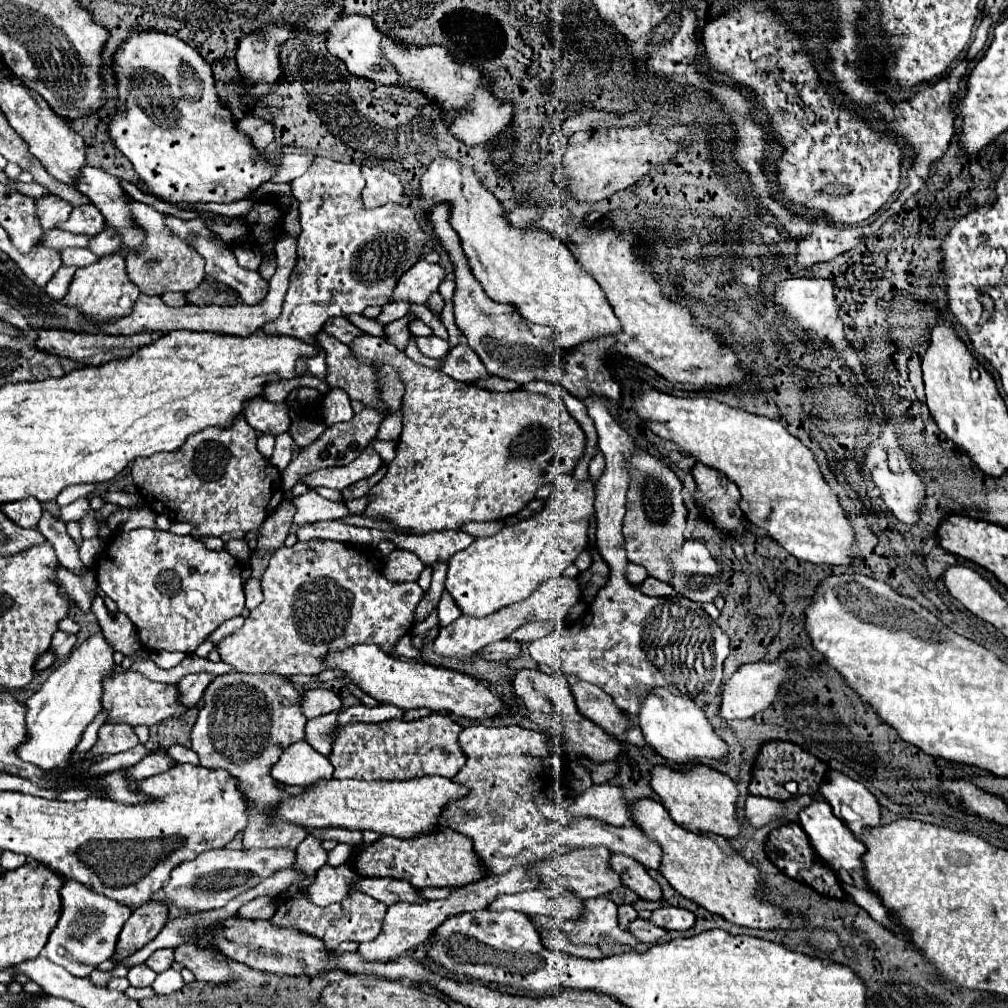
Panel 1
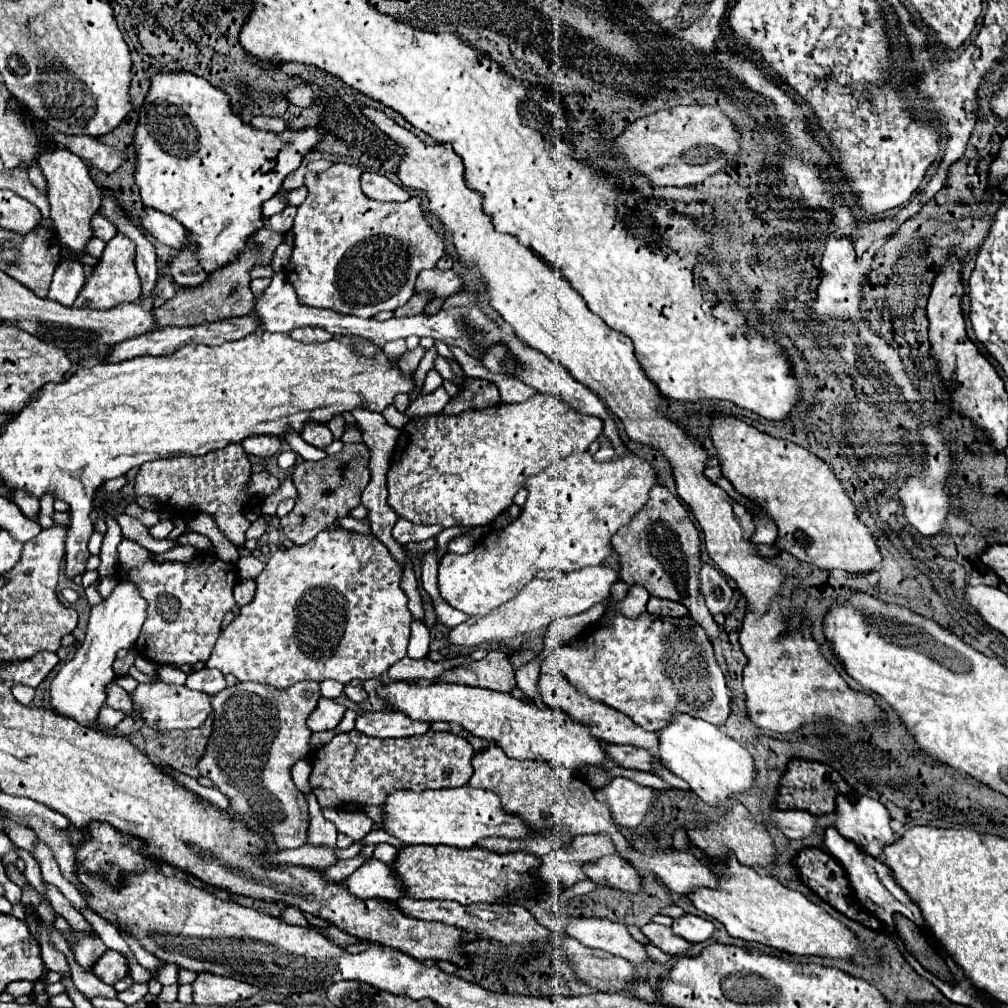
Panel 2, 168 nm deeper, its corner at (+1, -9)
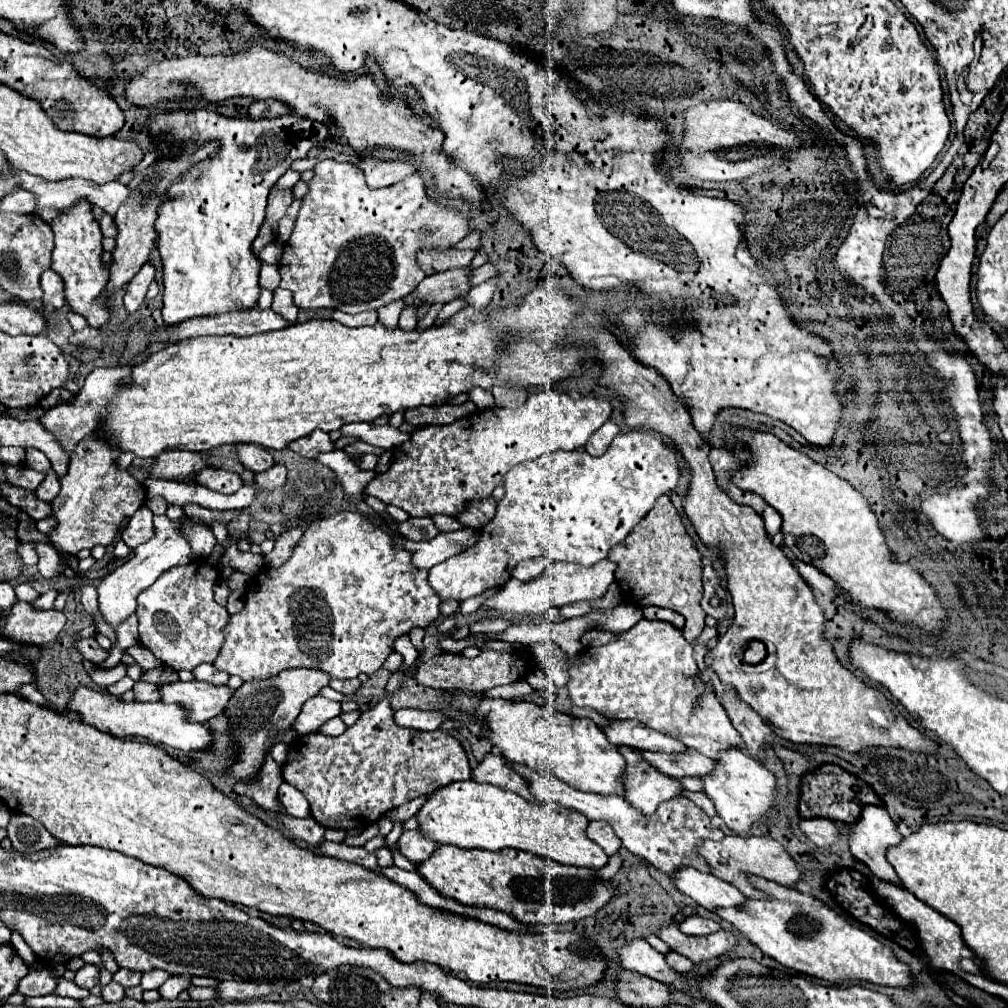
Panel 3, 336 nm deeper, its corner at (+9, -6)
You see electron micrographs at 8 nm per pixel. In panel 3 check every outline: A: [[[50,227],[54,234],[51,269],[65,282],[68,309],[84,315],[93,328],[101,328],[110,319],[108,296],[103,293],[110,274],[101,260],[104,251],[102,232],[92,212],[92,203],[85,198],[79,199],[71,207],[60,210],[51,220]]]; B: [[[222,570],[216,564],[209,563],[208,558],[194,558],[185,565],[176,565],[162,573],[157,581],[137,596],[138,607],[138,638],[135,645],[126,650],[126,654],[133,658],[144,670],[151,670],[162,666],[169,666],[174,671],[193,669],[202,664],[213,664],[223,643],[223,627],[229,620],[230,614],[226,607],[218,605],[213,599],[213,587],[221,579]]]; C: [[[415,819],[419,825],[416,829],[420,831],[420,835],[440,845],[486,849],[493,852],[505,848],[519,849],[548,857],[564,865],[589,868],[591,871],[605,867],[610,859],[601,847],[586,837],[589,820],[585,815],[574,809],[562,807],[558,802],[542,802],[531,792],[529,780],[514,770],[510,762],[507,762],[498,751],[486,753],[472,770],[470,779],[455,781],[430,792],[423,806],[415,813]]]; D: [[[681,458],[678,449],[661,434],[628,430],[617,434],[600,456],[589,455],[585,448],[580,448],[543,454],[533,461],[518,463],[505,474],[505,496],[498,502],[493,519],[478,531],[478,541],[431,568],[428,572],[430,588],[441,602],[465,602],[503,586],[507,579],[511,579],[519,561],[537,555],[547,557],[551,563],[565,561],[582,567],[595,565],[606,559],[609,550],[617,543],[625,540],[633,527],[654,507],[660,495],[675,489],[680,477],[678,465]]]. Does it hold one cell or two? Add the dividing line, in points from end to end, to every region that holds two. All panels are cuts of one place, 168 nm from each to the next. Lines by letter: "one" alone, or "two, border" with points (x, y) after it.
A: one
B: two, border (138, 642), (146, 646), (164, 665)
C: two, border (471, 778), (477, 782), (512, 790), (531, 803), (542, 803)
D: one

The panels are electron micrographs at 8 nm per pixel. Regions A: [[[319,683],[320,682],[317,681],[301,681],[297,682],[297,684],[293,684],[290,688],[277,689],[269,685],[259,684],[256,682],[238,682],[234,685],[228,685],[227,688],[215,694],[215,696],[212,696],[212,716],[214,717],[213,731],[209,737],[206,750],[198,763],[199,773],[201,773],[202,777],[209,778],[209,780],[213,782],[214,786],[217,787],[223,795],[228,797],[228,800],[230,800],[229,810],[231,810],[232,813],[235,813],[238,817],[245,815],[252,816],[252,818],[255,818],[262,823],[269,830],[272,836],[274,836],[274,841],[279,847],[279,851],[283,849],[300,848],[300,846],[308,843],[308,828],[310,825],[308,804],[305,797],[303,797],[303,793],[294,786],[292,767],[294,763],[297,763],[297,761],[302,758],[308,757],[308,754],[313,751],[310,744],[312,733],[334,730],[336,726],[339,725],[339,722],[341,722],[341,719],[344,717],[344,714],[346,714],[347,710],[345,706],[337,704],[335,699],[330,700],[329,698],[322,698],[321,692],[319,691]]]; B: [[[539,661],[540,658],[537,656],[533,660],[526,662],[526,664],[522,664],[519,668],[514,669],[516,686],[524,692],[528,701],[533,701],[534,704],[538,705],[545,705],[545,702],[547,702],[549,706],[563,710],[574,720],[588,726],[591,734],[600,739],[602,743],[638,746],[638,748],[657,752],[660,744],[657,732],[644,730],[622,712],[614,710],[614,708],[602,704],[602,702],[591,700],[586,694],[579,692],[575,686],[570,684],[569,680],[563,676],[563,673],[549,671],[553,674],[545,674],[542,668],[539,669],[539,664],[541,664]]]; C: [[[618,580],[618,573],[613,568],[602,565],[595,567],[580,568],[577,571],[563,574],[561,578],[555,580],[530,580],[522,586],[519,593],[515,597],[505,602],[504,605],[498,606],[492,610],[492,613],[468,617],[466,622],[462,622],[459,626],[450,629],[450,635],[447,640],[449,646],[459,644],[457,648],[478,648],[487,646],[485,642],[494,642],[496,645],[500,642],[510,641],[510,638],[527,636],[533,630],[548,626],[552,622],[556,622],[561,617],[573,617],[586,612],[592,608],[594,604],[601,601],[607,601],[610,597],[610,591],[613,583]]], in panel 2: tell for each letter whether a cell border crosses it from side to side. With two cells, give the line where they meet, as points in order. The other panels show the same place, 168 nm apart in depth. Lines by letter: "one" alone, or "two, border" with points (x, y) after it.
A: two, border (321, 696), (305, 720), (307, 727), (312, 732)
B: two, border (542, 671), (538, 675), (537, 688), (540, 696), (545, 701)
C: one

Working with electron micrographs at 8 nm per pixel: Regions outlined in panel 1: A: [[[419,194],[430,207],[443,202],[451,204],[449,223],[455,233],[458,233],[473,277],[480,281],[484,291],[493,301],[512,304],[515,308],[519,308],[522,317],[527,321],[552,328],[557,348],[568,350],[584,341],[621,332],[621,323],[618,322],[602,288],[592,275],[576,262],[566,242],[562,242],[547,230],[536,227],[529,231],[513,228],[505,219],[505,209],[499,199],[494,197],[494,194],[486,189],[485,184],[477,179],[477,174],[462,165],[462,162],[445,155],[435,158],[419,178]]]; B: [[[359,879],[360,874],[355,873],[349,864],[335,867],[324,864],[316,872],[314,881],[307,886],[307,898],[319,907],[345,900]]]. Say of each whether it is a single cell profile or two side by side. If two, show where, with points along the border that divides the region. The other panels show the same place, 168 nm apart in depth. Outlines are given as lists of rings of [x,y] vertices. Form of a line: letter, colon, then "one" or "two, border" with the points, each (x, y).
A: one
B: one

